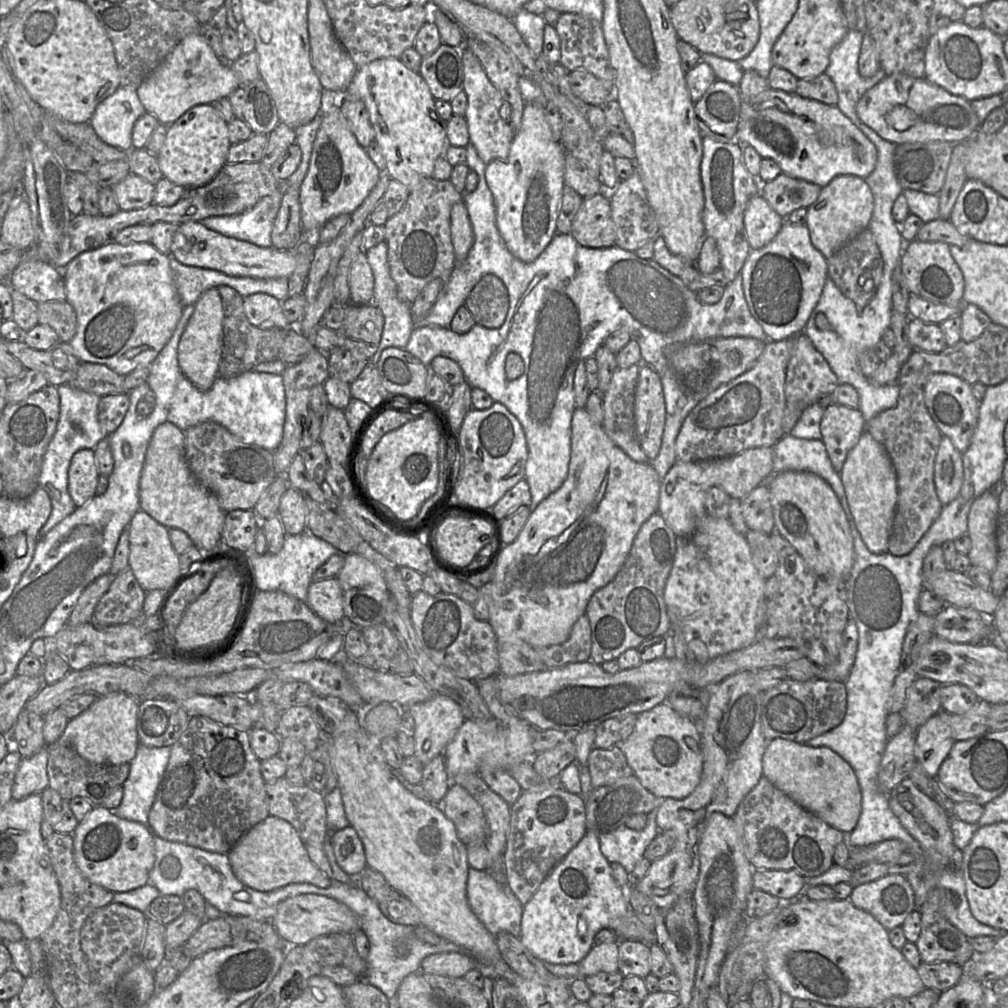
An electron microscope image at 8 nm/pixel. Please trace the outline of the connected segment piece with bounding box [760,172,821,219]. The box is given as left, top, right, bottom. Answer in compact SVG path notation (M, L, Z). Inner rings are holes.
M779 174L774 180L760 184L760 194L784 219L794 210L813 204L821 187L806 180Z

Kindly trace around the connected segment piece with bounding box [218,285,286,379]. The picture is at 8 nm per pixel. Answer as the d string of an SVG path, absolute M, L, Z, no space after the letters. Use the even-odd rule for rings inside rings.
M222 285L218 287L221 296L223 319L223 346L219 362L219 375L224 379L235 378L243 373L252 371L261 363L278 361L278 354L284 341L284 329L259 329L248 321L243 308L244 298L233 288Z

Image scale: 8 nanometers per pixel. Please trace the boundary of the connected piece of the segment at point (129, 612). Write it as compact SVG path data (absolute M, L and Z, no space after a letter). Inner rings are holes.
M126 568L115 576L108 591L102 596L95 607L92 622L100 626L127 624L138 619L142 614L142 607L147 592L139 585L130 568Z

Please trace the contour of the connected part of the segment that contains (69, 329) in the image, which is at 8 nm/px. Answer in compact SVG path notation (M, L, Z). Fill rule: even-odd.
M65 300L40 303L38 322L53 329L62 343L69 344L77 329L77 318L73 307Z

